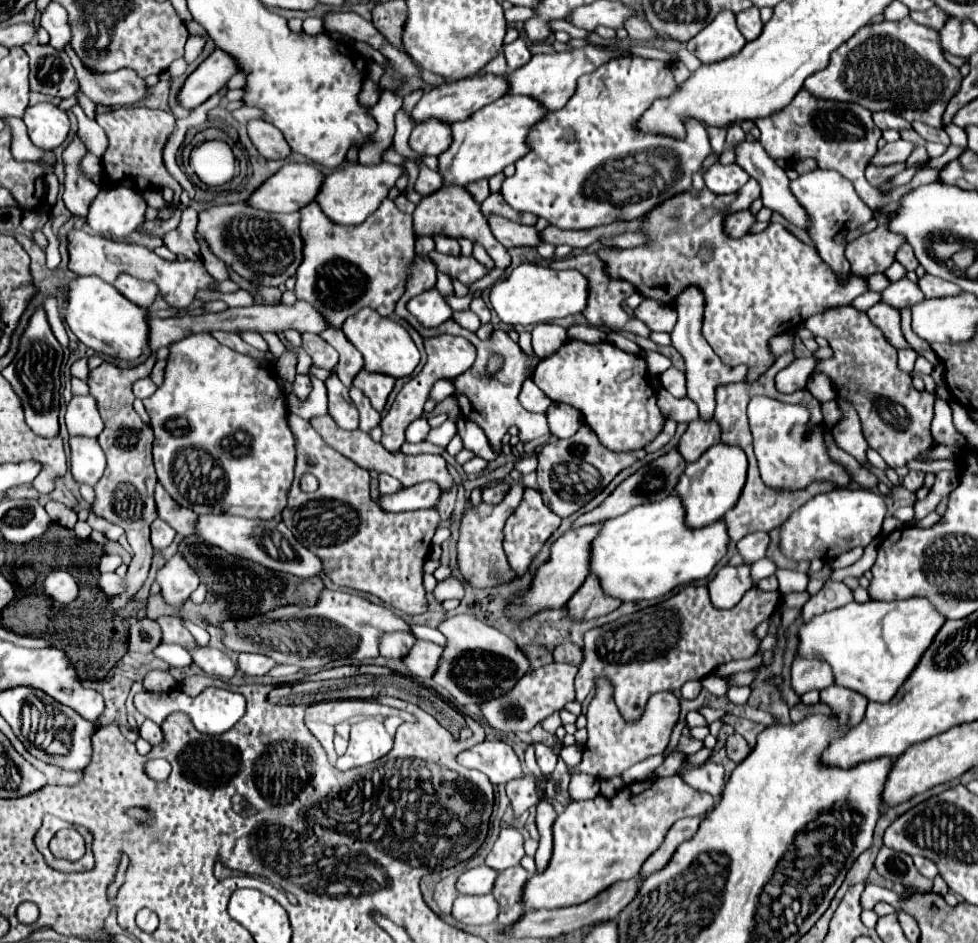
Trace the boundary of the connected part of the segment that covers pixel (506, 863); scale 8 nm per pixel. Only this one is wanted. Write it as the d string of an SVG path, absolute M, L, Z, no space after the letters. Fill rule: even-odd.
M503 827L499 839L495 841L491 853L487 855L485 863L497 871L509 869L521 861L525 855L523 851L523 835L513 827Z

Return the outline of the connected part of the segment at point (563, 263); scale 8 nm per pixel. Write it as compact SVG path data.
M583 253L583 255L575 255L575 257L565 257L561 261L537 261L537 265L545 265L551 269L577 269L579 273L583 273L585 277L589 277L589 301L585 307L585 319L589 321L589 325L595 327L609 327L609 331L631 331L635 335L641 337L649 337L649 329L645 323L641 323L639 319L631 319L625 311L623 311L623 301L635 293L635 287L627 281L619 281L619 279L609 279L603 271L603 263L599 257Z

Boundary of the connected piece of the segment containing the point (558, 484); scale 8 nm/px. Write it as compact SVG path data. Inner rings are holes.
M581 425L573 437L555 439L541 447L537 465L537 485L545 505L555 515L569 517L575 511L579 511L585 503L589 503L595 495L599 495L621 469L631 467L645 455L647 453L643 449L633 453L613 453L597 441L597 435L587 425Z

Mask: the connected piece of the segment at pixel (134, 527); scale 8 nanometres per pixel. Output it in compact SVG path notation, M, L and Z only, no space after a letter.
M149 353L149 357L143 363L139 363L137 367L131 367L131 369L121 369L111 361L103 361L97 369L89 371L89 379L87 379L89 393L95 397L99 413L105 421L105 429L97 437L97 441L107 455L107 469L105 469L103 477L97 481L97 485L93 487L95 501L91 503L91 511L107 521L125 521L123 529L135 551L133 561L129 563L127 577L125 577L129 589L123 595L111 597L109 607L105 611L107 615L111 615L115 609L127 605L131 601L131 597L141 589L143 581L147 579L151 557L153 557L153 547L149 541L149 525L157 519L157 509L155 509L155 501L153 501L157 475L155 475L153 459L151 459L153 429L149 425L145 425L141 421L141 417L135 413L135 409L133 409L135 397L131 391L131 385L137 379L149 377L153 365L155 365L155 353Z

